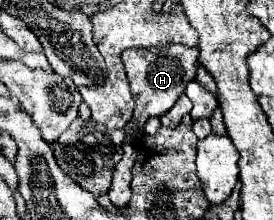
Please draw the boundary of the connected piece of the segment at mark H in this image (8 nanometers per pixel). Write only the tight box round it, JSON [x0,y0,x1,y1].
[123,45,199,135]

